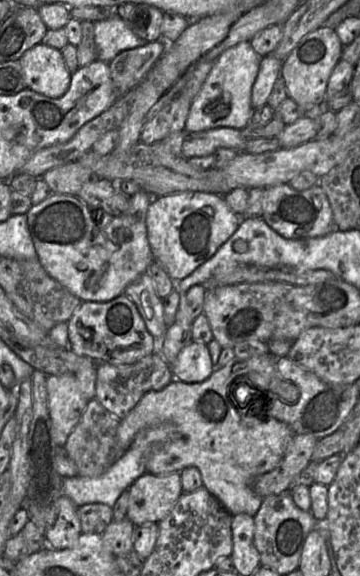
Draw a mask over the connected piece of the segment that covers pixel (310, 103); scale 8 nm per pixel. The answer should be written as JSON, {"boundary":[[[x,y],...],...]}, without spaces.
{"boundary":[[[321,26],[299,41],[283,60],[281,74],[285,81],[288,98],[305,109],[312,109],[326,100],[326,89],[330,75],[342,57],[342,45],[335,28]]]}

